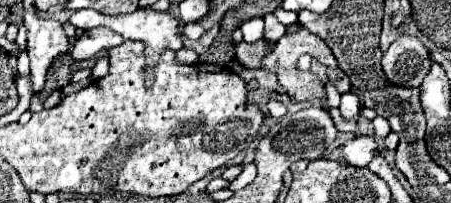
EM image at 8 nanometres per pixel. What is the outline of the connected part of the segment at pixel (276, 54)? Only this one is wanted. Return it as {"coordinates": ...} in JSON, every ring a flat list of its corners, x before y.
{"coordinates":[[300,28,296,32,286,32,278,40,274,50,264,58,264,70,278,72,280,68,292,68,292,66,296,66,296,60,302,54,314,56,320,64,326,64,332,68,338,66,328,44,322,38,318,38,316,34,312,34,310,30]]}

